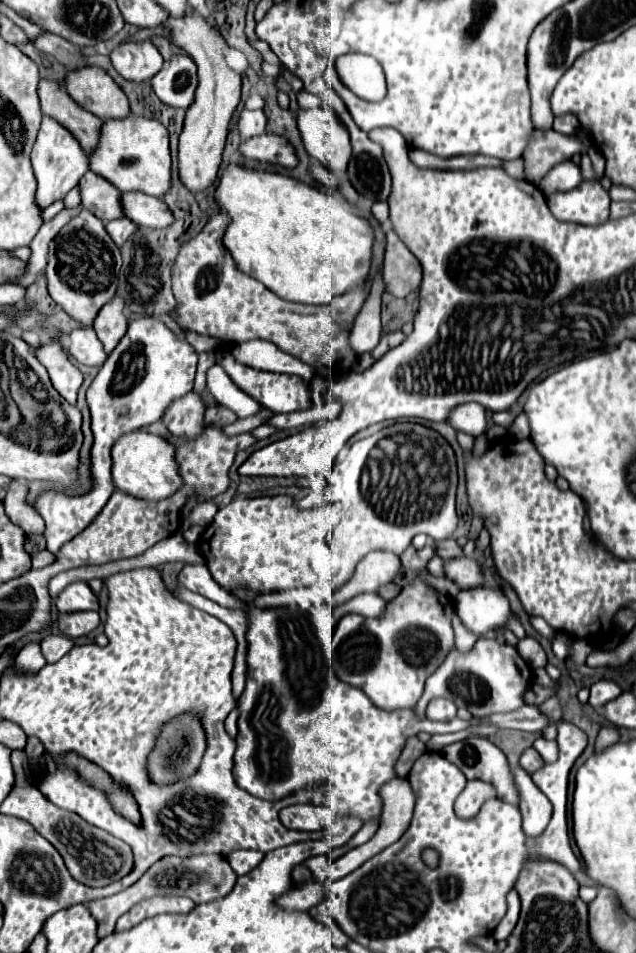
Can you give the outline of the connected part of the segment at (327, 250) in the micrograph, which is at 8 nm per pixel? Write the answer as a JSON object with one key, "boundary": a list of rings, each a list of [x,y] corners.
{"boundary":[[[230,165],[220,179],[214,201],[218,209],[228,211],[232,219],[224,235],[224,245],[230,249],[238,269],[256,277],[286,301],[324,305],[330,303],[332,297],[342,295],[352,285],[364,281],[370,273],[374,229],[370,221],[352,213],[348,201],[340,193],[322,193],[280,173],[248,171],[244,167]]]}

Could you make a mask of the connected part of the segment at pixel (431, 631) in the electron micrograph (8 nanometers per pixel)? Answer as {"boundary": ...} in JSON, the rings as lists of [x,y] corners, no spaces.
{"boundary":[[[414,579],[388,603],[380,619],[344,615],[334,633],[340,641],[334,661],[336,677],[362,689],[380,709],[412,709],[424,693],[428,675],[454,649],[452,613],[452,605],[444,605],[434,587],[422,579]]]}

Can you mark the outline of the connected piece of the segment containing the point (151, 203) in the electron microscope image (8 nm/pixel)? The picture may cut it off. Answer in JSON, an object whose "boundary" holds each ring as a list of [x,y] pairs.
{"boundary":[[[122,193],[122,207],[124,215],[140,227],[164,229],[174,223],[174,213],[158,197],[142,193]]]}

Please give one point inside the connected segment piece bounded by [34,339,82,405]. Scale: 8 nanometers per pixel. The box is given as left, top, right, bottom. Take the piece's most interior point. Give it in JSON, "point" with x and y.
{"point":[66,378]}

